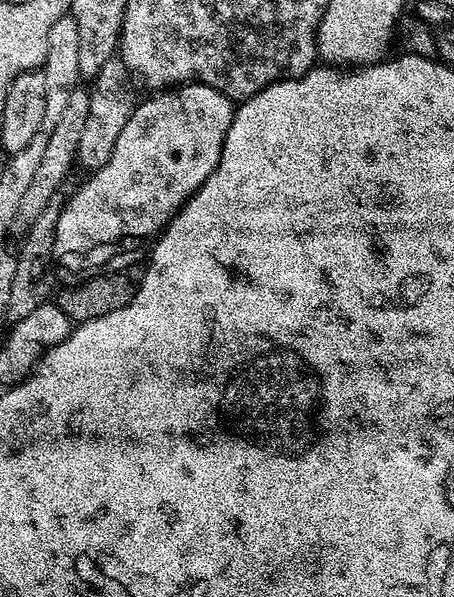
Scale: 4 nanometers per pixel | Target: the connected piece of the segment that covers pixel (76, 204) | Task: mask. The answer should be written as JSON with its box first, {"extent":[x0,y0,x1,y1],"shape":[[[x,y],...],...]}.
{"extent":[56,82,234,264],"shape":[[[195,82],[162,90],[151,96],[154,97],[146,101],[143,99],[140,103],[137,103],[132,117],[126,122],[126,126],[122,126],[122,134],[118,134],[114,154],[110,154],[110,162],[106,162],[106,166],[102,166],[97,172],[91,173],[87,177],[88,181],[72,197],[69,195],[65,199],[64,209],[60,211],[60,217],[56,223],[56,250],[61,257],[63,255],[69,256],[74,263],[80,264],[87,258],[88,252],[97,252],[100,256],[124,256],[127,252],[138,251],[140,248],[139,240],[155,241],[156,237],[164,231],[164,227],[175,218],[177,212],[180,211],[180,207],[200,189],[202,182],[206,182],[206,178],[210,178],[210,174],[218,166],[222,146],[224,145],[224,135],[230,130],[234,101],[226,94],[214,90],[214,86],[206,86]]]}

